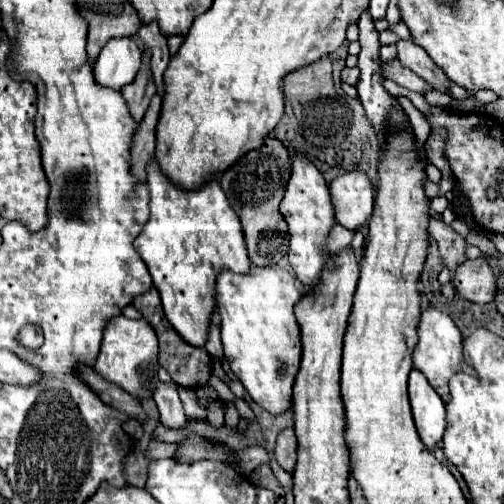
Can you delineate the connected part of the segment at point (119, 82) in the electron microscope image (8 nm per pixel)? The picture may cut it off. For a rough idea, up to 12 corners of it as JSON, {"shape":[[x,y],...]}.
{"shape":[[112,38],[94,62],[100,86],[122,90],[140,68],[132,38]]}

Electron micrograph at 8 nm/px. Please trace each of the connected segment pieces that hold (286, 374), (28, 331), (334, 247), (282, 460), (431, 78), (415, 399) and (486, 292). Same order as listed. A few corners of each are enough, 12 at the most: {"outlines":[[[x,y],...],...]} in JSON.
{"outlines":[[[280,266],[216,282],[230,370],[274,416],[302,358]],[[24,326],[18,342],[34,350],[42,346],[44,336],[38,326]],[[334,224],[328,236],[328,254],[336,254],[352,242],[354,232]],[[294,428],[278,434],[274,456],[292,474],[296,466]],[[398,40],[398,60],[432,90],[450,94],[448,76],[414,40]],[[420,370],[408,394],[420,440],[428,450],[446,430],[446,406]],[[484,258],[454,272],[456,292],[474,304],[496,294],[496,274]]]}

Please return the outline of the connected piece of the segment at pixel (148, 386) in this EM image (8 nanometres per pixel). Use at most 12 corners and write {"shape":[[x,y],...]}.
{"shape":[[142,320],[106,324],[94,370],[152,398],[158,338]]}

